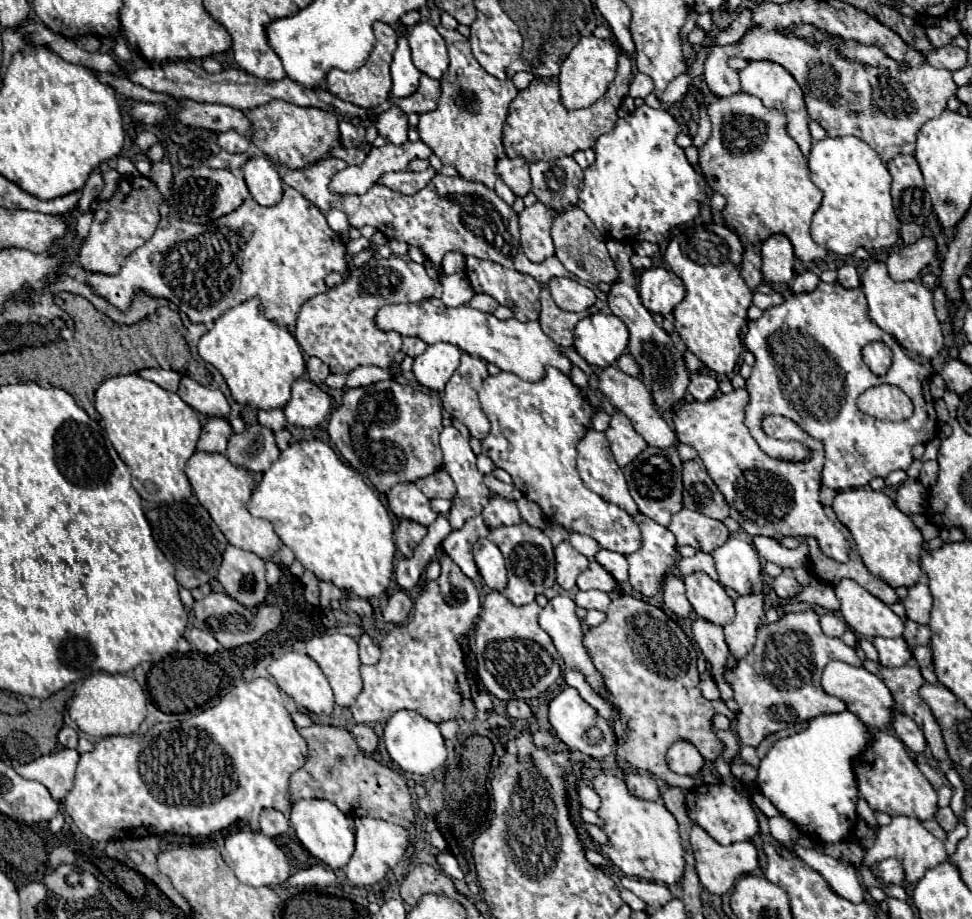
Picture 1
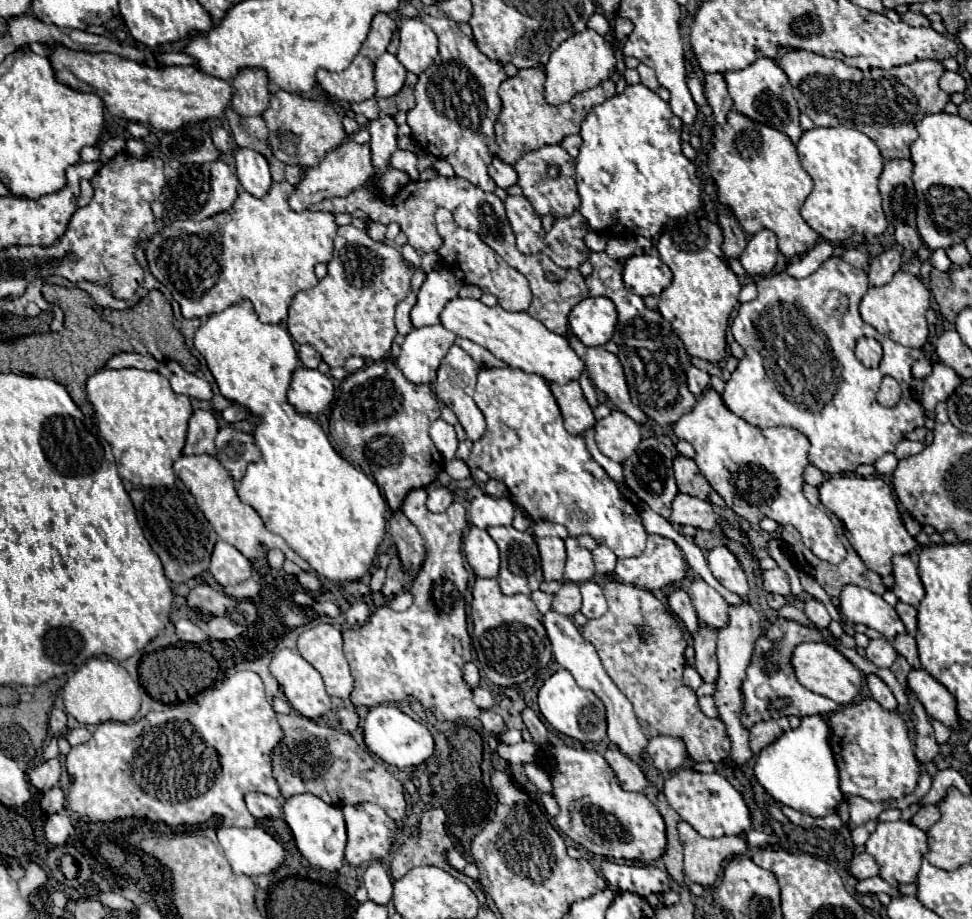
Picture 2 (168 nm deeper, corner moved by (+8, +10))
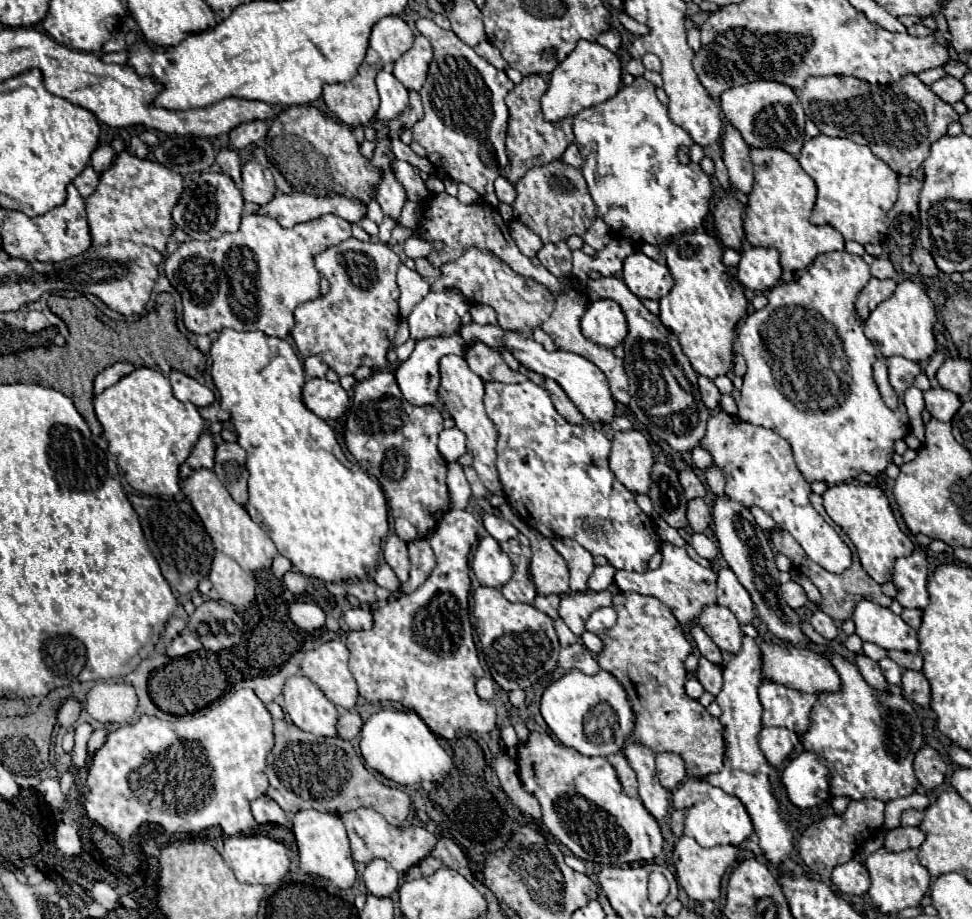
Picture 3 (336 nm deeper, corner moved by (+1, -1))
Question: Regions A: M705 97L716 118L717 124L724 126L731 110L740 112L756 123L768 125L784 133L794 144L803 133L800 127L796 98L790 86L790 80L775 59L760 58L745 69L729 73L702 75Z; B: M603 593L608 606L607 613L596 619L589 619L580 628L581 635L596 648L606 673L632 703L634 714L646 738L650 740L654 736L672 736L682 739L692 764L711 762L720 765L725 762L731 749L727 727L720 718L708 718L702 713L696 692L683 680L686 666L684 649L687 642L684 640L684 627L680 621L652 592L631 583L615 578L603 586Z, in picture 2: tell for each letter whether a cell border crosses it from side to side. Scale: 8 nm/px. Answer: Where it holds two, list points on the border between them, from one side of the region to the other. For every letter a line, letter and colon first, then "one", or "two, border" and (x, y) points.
A: two, border (723, 74), (723, 81), (731, 98), (733, 109)
B: one

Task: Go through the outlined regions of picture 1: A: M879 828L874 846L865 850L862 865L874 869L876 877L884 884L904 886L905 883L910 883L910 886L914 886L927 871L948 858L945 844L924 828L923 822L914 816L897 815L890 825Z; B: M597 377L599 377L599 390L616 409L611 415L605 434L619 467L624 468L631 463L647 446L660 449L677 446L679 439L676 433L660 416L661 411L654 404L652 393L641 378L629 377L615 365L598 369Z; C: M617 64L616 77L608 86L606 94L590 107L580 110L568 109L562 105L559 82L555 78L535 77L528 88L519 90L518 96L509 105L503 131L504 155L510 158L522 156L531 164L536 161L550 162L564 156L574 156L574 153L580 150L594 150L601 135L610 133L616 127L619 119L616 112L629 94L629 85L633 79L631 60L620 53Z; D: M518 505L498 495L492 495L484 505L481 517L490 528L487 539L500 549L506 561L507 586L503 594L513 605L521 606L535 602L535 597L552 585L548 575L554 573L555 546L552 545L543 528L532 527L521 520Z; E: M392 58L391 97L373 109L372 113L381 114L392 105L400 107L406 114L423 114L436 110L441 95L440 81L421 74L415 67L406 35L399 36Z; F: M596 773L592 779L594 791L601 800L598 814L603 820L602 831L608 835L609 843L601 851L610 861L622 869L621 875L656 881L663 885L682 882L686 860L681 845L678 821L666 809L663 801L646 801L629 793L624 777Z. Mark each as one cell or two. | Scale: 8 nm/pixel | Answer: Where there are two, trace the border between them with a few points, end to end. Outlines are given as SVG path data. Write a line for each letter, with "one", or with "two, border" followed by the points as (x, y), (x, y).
A: two, border (874, 868), (880, 860), (886, 857), (894, 857), (904, 869), (905, 882)
B: two, border (616, 410), (618, 409), (631, 422), (633, 429), (647, 445)
C: one
D: two, border (522, 521), (514, 526), (499, 526), (490, 529)
E: two, border (421, 74), (415, 91), (407, 96), (391, 96)
F: one

